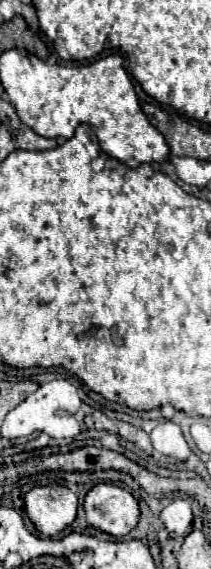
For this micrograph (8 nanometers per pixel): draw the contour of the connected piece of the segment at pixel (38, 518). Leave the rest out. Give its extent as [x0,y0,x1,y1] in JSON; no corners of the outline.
[24,486,78,536]

